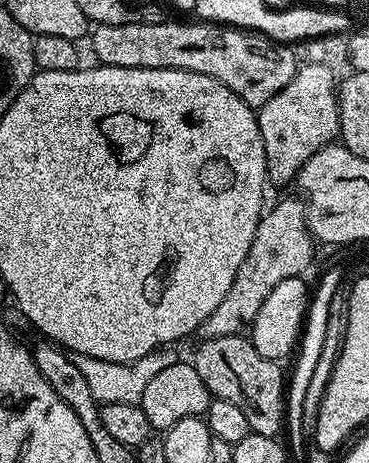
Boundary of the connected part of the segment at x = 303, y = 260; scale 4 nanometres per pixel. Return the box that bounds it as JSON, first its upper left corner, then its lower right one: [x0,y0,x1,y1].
[196,198,313,339]

